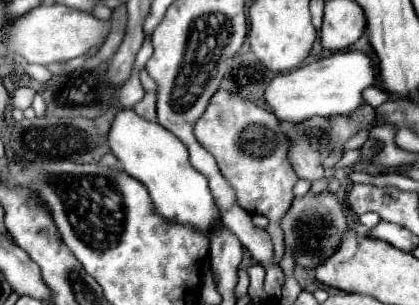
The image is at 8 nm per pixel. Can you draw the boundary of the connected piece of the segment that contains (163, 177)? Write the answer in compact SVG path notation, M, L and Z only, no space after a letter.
M119 110L113 118L107 144L121 162L123 170L147 186L159 214L171 218L171 222L199 226L199 230L203 230L205 234L219 220L219 212L207 186L207 178L191 166L183 142L179 142L179 138L175 138L159 122L149 122L133 110Z

